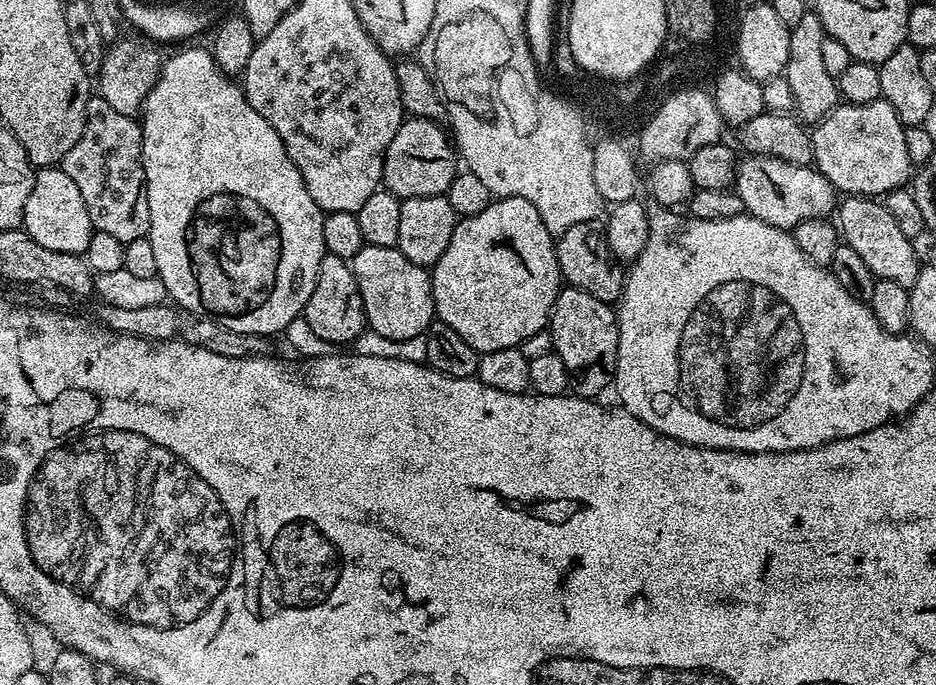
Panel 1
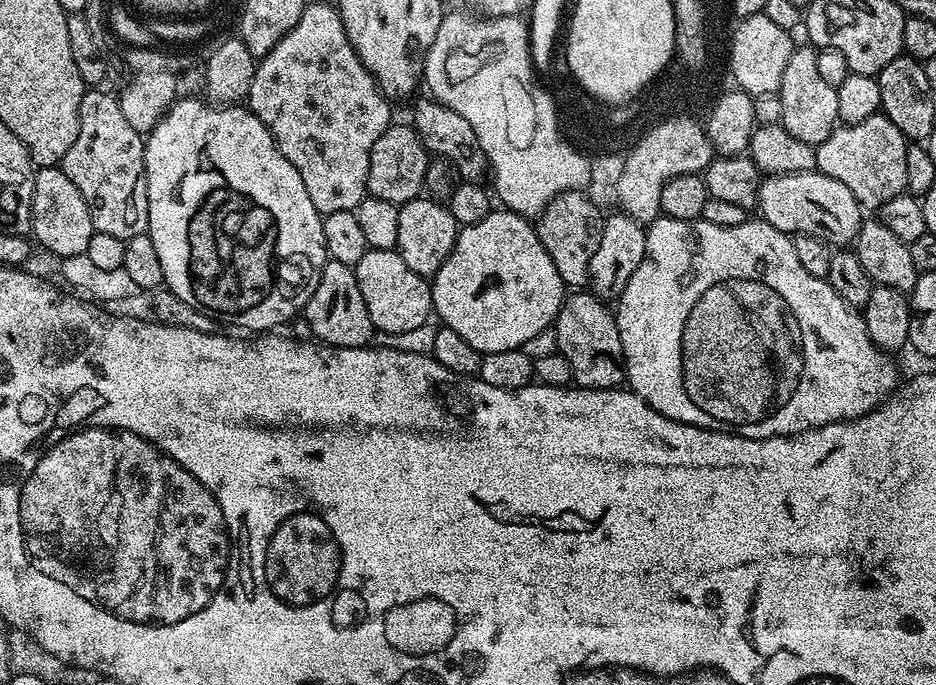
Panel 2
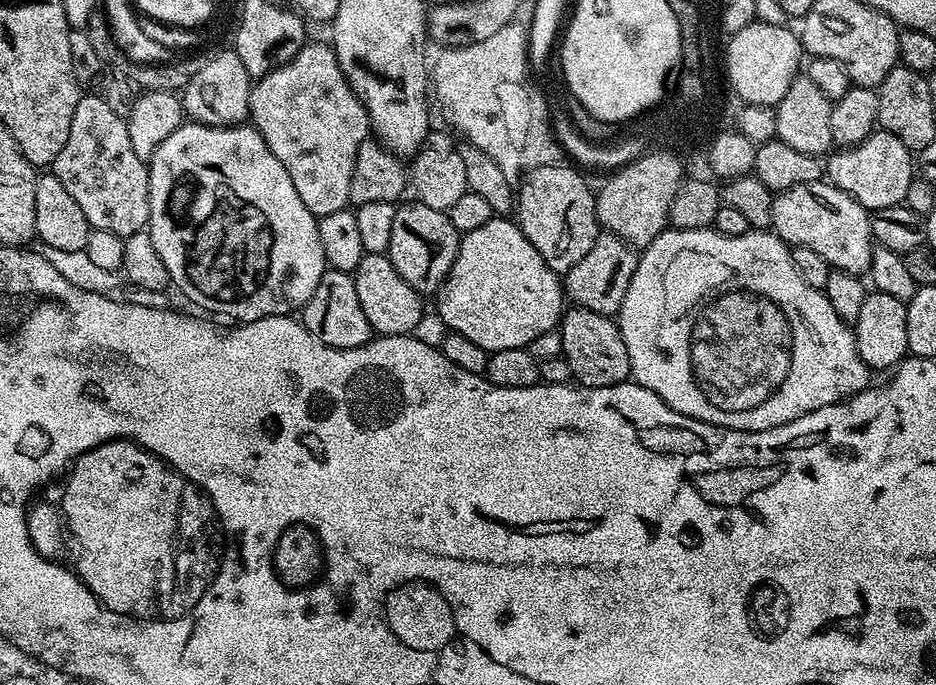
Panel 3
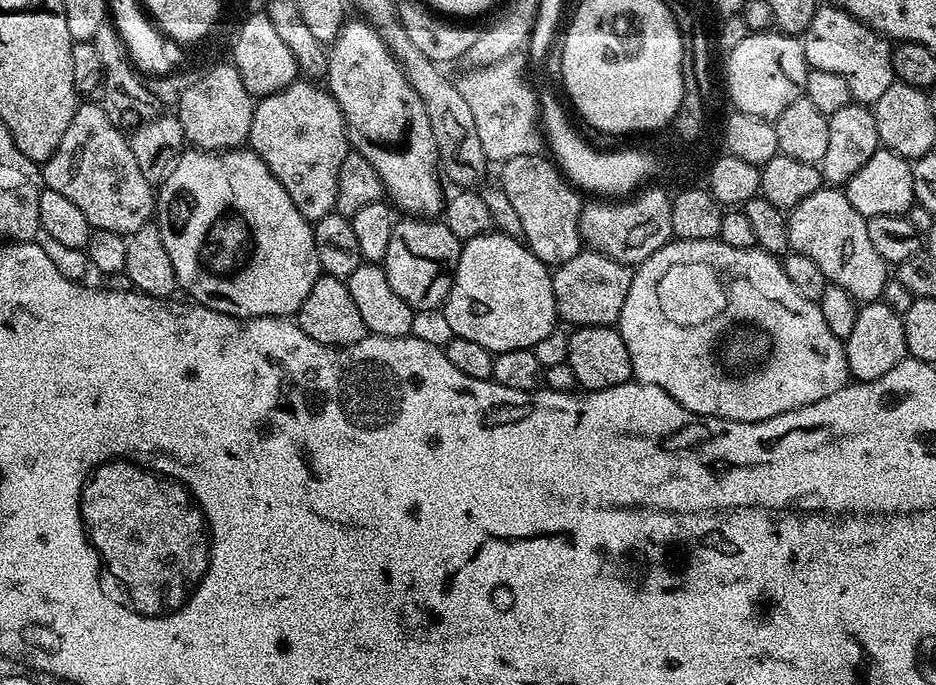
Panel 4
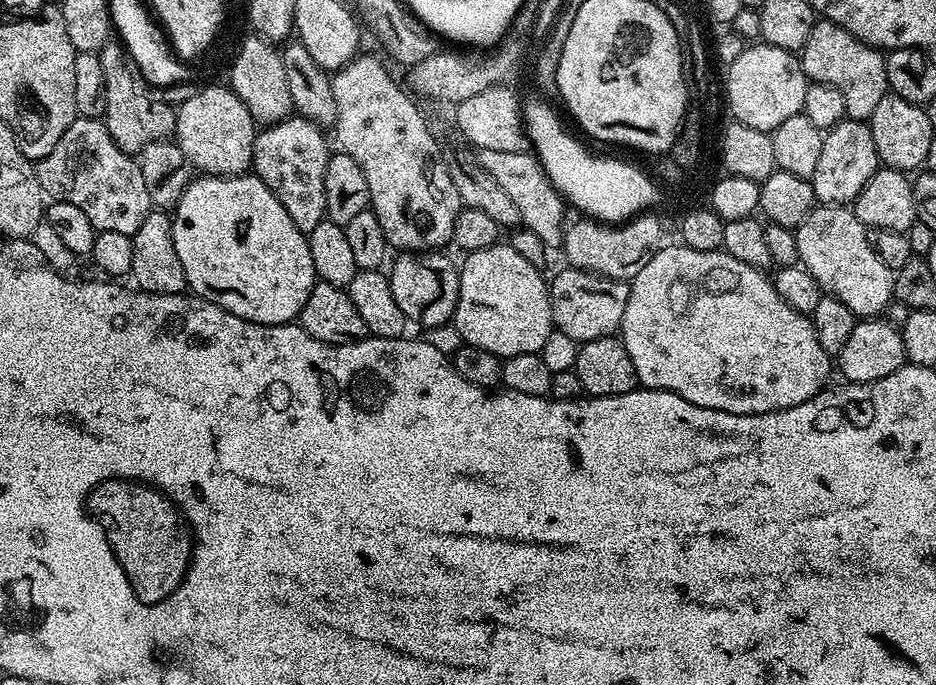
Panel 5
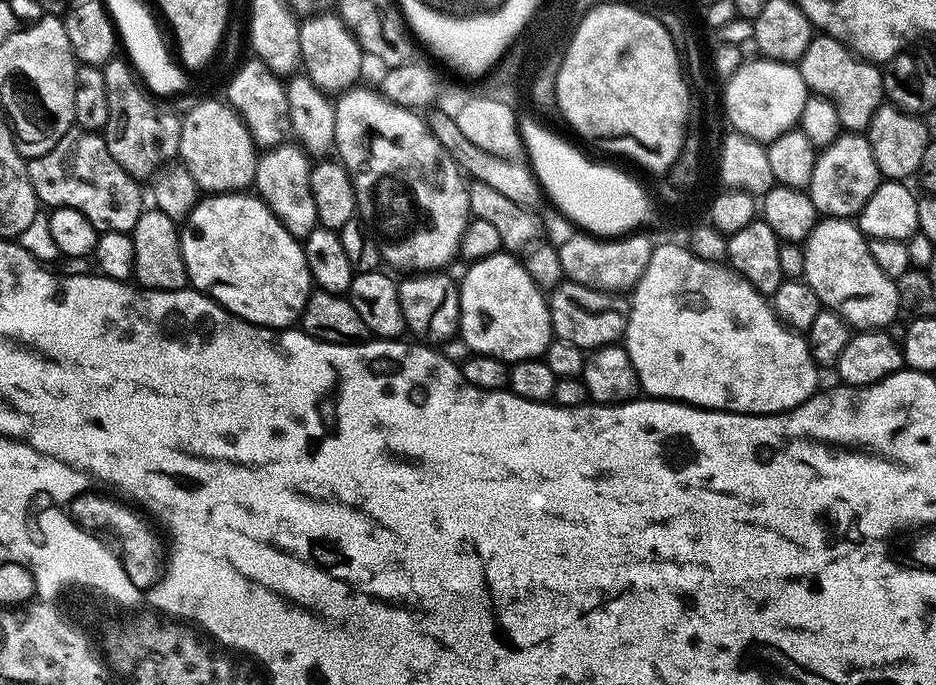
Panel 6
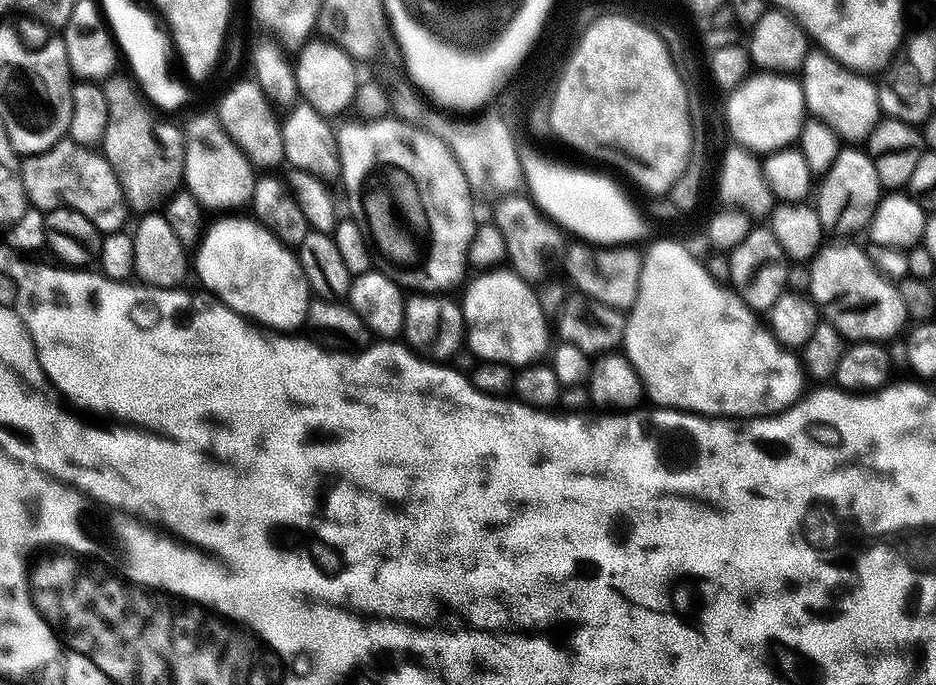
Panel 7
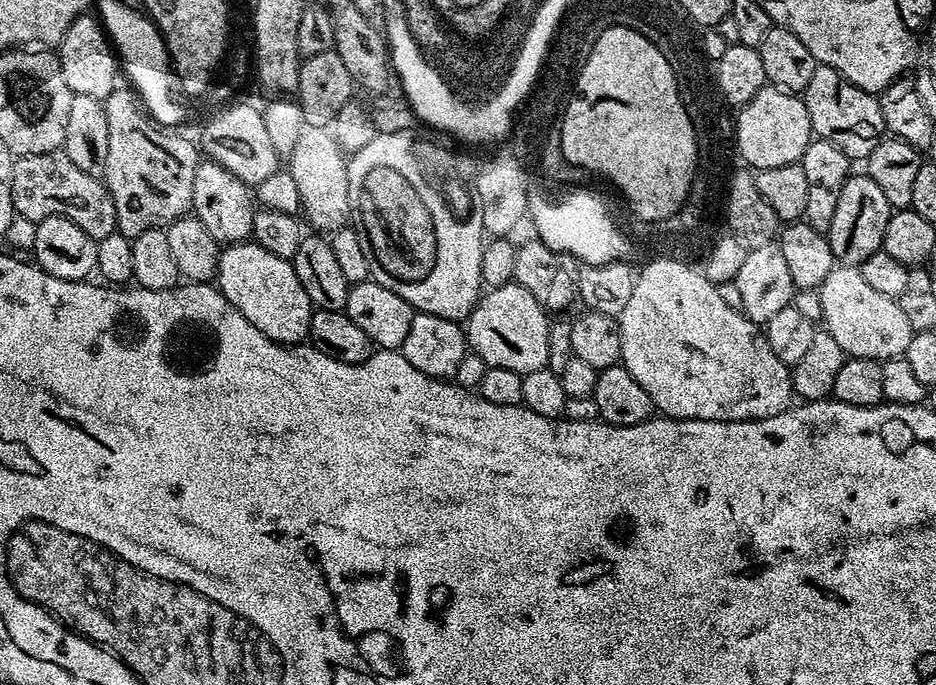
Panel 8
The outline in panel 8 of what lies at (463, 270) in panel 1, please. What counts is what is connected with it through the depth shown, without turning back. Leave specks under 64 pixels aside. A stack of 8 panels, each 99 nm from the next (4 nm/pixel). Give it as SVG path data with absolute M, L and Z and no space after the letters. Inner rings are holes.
M504 284L485 291L476 301L476 308L466 321L466 339L471 351L480 355L489 368L502 366L521 374L547 365L549 313L521 284Z

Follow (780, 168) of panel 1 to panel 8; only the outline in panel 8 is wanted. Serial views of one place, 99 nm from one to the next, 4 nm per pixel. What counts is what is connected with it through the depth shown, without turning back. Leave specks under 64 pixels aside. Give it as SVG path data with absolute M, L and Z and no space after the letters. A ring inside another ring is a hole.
M837 266L819 286L822 294L823 327L842 346L845 357L886 361L903 356L910 346L913 330L906 314L902 314L899 299L878 294L862 278L859 267Z

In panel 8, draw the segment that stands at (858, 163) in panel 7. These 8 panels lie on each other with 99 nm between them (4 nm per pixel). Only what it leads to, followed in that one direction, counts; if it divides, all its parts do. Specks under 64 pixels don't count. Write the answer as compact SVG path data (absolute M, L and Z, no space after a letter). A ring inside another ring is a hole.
M867 174L849 175L838 194L838 206L834 208L834 218L826 233L837 265L859 266L866 262L866 258L870 258L870 254L881 251L886 238L886 226L893 211L890 202L886 202L886 194L882 194L874 178Z

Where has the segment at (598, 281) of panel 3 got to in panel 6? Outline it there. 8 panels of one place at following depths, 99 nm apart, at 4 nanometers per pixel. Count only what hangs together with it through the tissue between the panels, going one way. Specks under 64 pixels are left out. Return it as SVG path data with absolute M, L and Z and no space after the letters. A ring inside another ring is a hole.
M564 281L548 298L553 335L572 342L585 351L617 343L627 328L629 303L625 297L609 292L596 291L572 281Z

